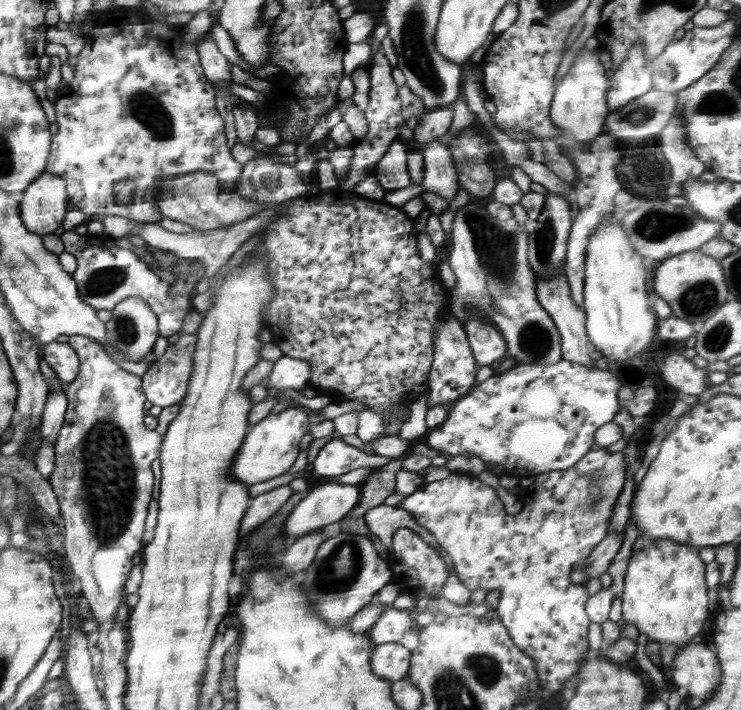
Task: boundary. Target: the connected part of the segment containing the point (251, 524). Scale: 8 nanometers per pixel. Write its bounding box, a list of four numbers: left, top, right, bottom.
[241,485,294,535]

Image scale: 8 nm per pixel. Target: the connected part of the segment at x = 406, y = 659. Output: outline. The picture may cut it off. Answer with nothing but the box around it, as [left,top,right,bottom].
[371,642,412,681]

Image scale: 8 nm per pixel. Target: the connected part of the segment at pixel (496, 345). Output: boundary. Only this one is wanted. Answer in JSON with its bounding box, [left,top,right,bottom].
[464,320,506,366]

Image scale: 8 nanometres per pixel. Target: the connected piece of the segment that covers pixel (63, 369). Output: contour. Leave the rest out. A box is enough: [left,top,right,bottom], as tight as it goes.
[44,342,80,382]

